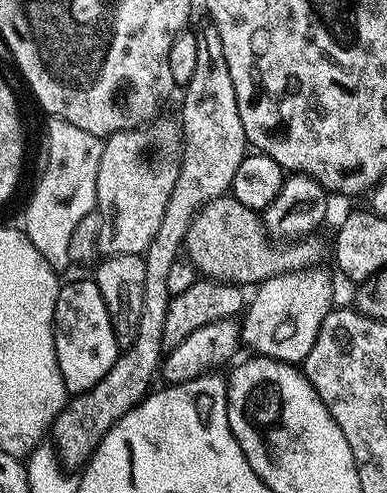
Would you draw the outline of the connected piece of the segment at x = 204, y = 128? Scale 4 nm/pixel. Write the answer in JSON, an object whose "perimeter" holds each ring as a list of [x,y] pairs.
{"perimeter":[[[216,28],[208,29],[196,31],[199,49],[195,73],[183,86],[185,99],[181,102],[181,134],[185,137],[185,151],[180,151],[179,154],[175,188],[171,192],[171,200],[167,200],[167,212],[163,212],[159,232],[155,232],[143,255],[145,279],[139,336],[135,336],[135,344],[124,347],[118,353],[111,372],[107,372],[107,376],[103,376],[103,380],[99,380],[93,390],[72,395],[54,420],[51,440],[58,457],[67,464],[81,464],[90,458],[104,434],[150,393],[154,385],[153,377],[158,377],[163,359],[163,323],[167,320],[171,297],[167,292],[167,276],[171,264],[175,264],[175,260],[182,253],[187,228],[191,228],[201,209],[216,198],[224,198],[230,193],[235,171],[247,153],[243,120],[239,120],[235,84],[231,84],[227,56],[223,56],[223,40],[219,40]]]}

